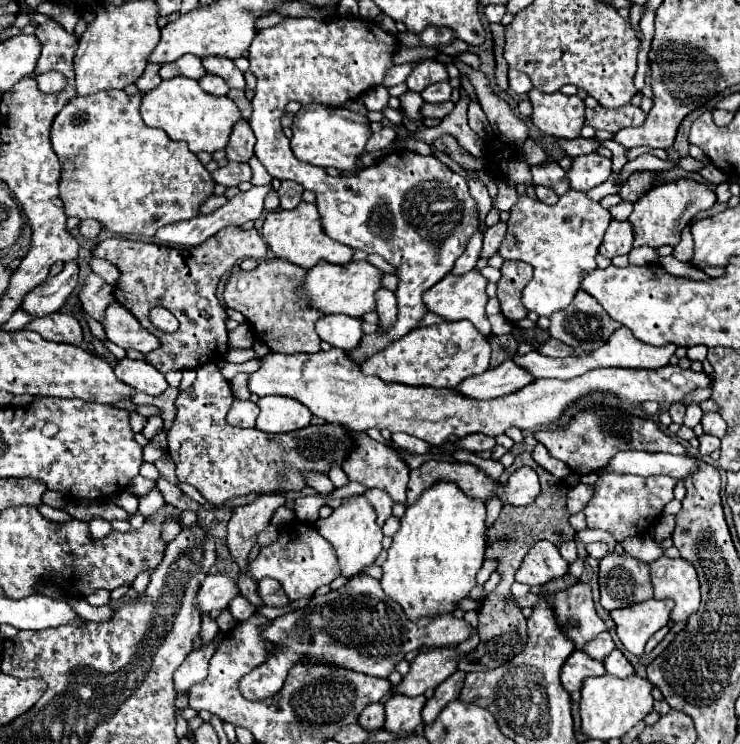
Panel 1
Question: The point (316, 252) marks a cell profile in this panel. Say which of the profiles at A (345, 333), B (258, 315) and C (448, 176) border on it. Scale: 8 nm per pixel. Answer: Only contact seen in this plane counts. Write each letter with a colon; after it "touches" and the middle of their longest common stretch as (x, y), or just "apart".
A: apart
B: touches (292, 262)
C: touches (328, 234)

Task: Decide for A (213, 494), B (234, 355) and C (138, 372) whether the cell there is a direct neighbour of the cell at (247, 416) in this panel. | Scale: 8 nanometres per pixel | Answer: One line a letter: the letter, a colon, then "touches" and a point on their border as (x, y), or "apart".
A: touches (232, 424)
B: apart
C: apart

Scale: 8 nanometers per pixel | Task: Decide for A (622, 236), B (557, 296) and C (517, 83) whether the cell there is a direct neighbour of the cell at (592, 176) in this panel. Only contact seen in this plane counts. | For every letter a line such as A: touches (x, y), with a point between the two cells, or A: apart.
A: apart
B: touches (577, 190)
C: apart

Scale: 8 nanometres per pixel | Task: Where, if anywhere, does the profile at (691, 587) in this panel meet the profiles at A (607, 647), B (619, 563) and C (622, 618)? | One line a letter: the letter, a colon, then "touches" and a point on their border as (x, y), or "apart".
A: apart
B: touches (650, 580)
C: touches (672, 605)

